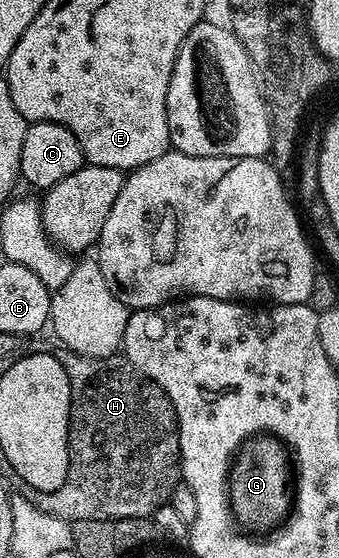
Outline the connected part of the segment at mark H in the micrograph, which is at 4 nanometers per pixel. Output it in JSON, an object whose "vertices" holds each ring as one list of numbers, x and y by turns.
{"vertices":[[64,348,58,349,56,355,67,372,67,380,71,388,71,400,69,401,69,467,67,468,67,480,63,480,60,491,52,494,38,493,33,498,35,508,39,508,39,512,47,512,47,516,55,516,70,524,79,520,95,520,96,518,149,518,160,506,168,503,171,492,177,487,178,482,182,481,177,413,173,410,171,400,165,395,158,382,152,382,146,374,139,372,139,368,135,368,135,364,131,364,128,358,124,356,92,358]]}

